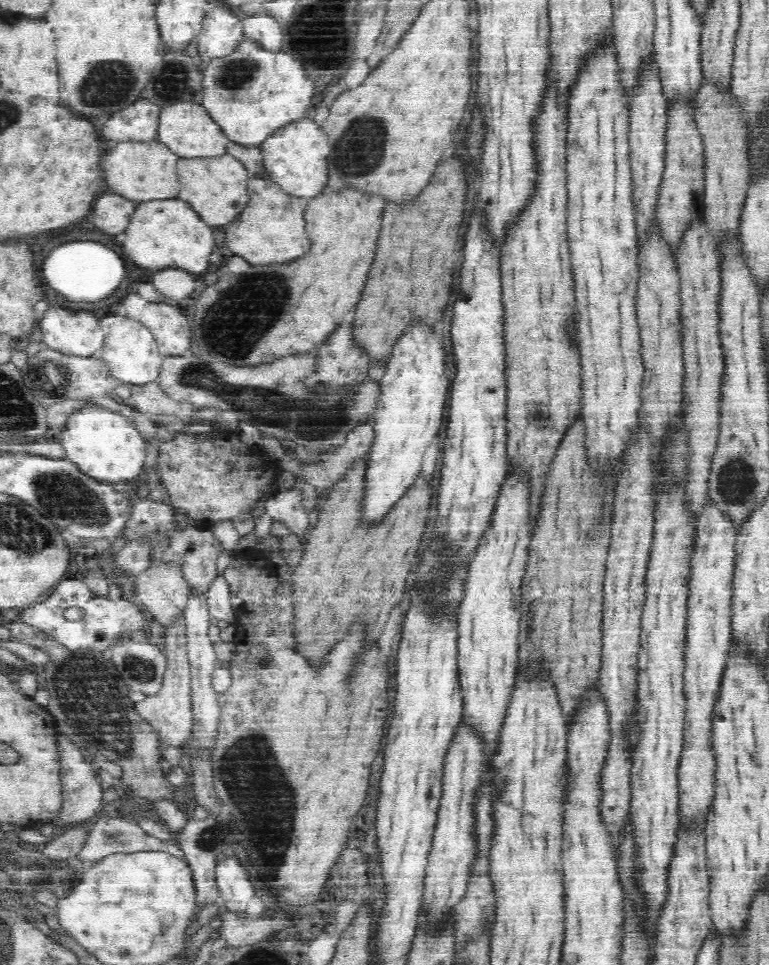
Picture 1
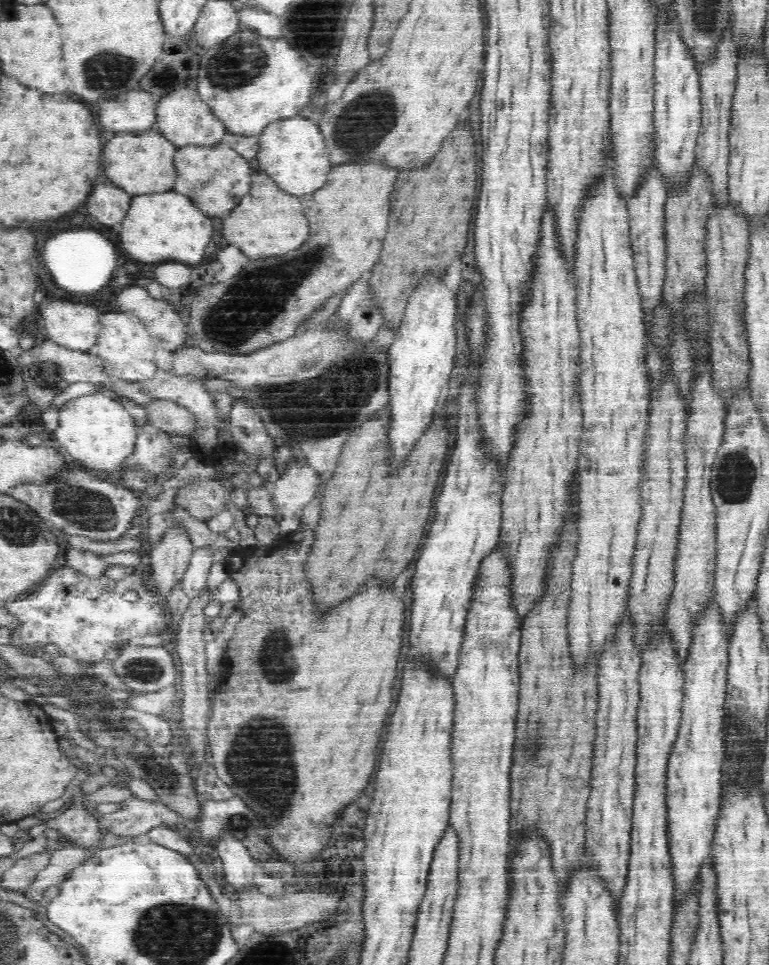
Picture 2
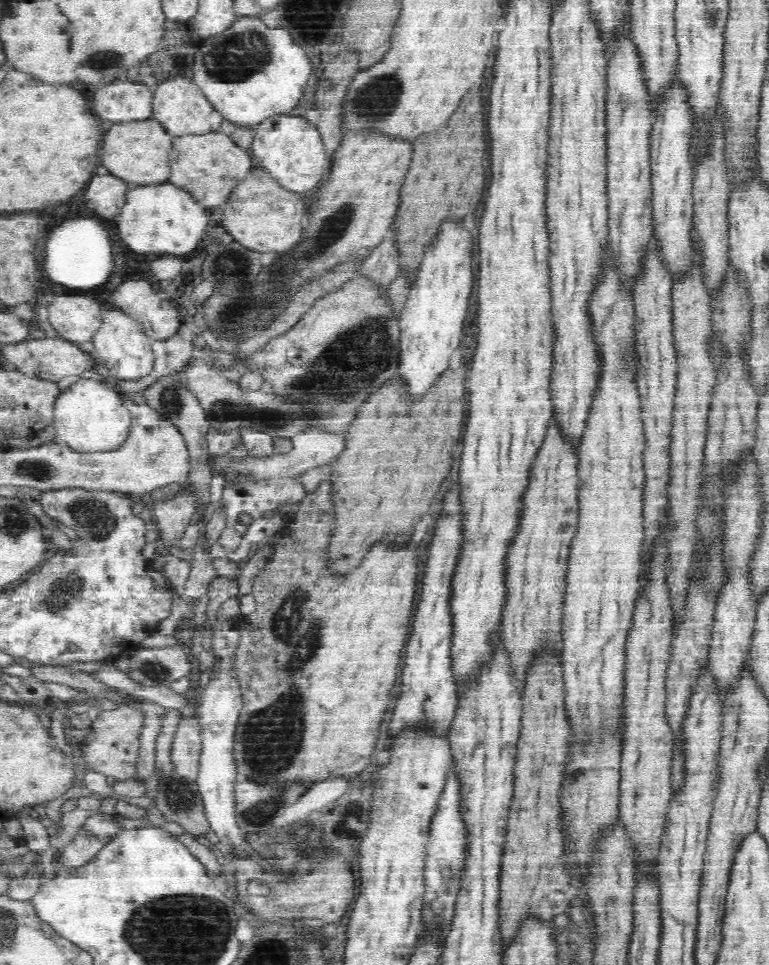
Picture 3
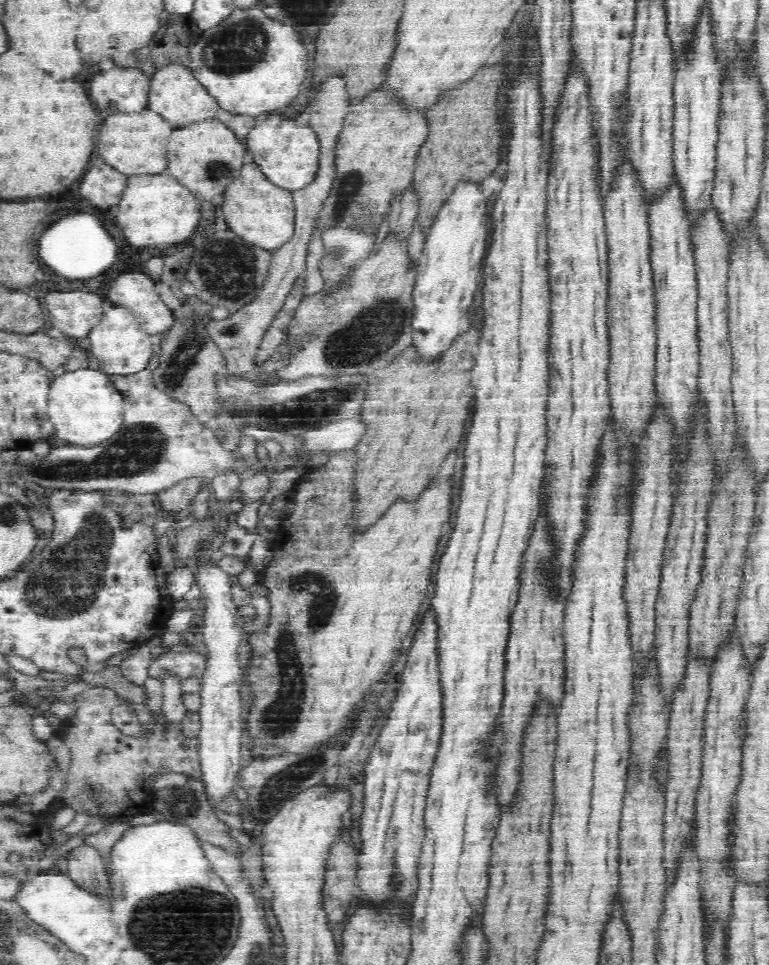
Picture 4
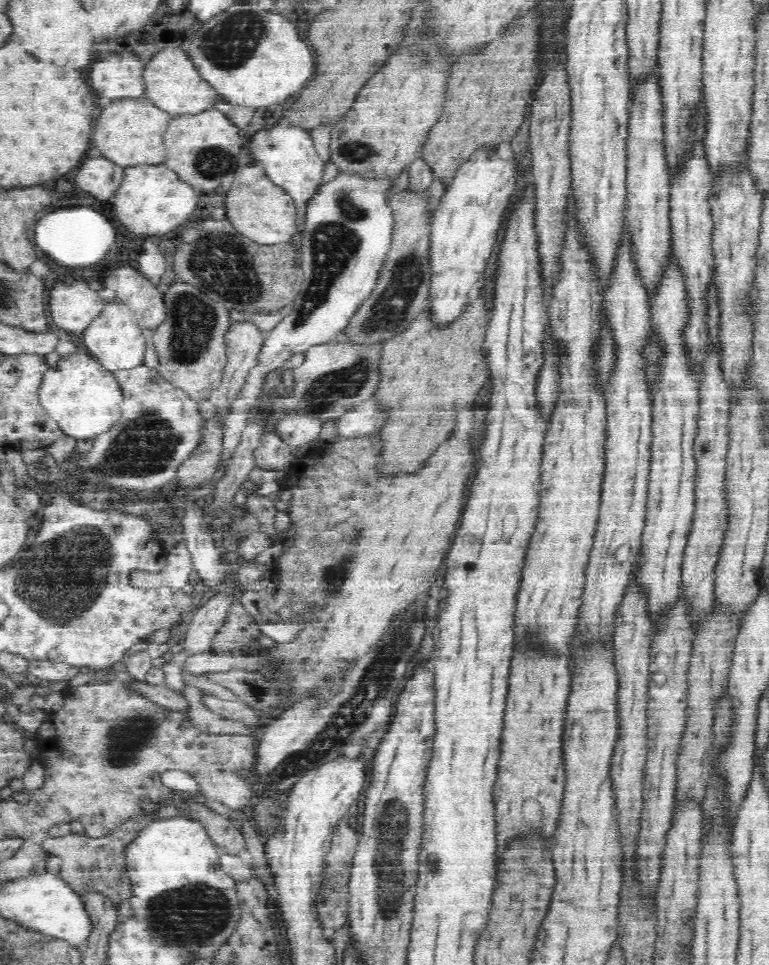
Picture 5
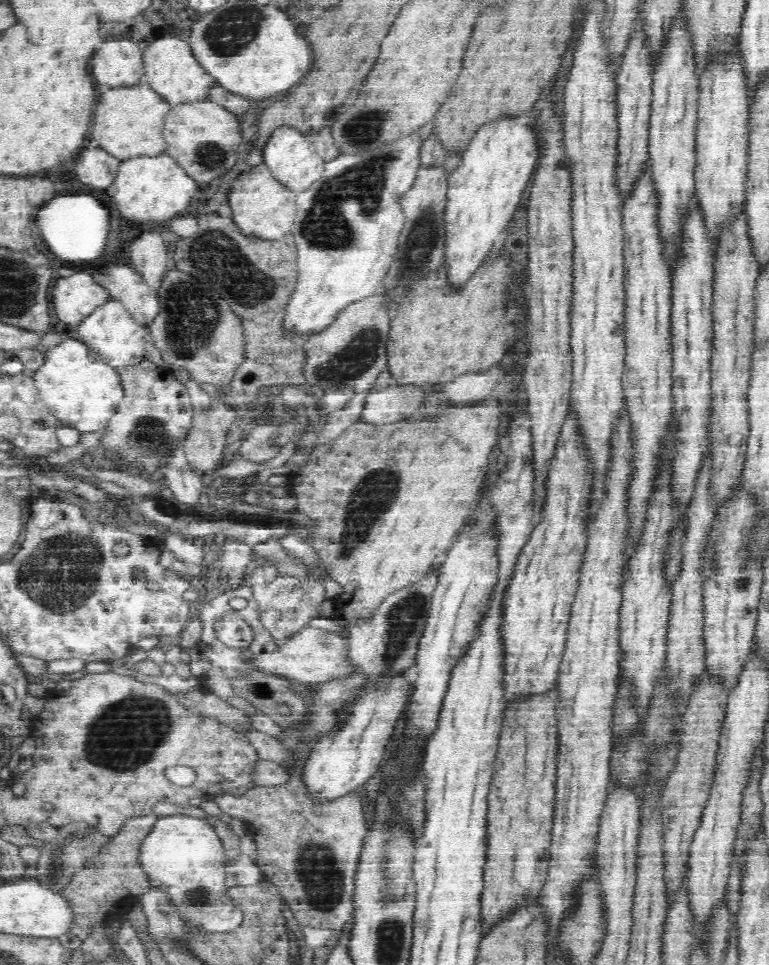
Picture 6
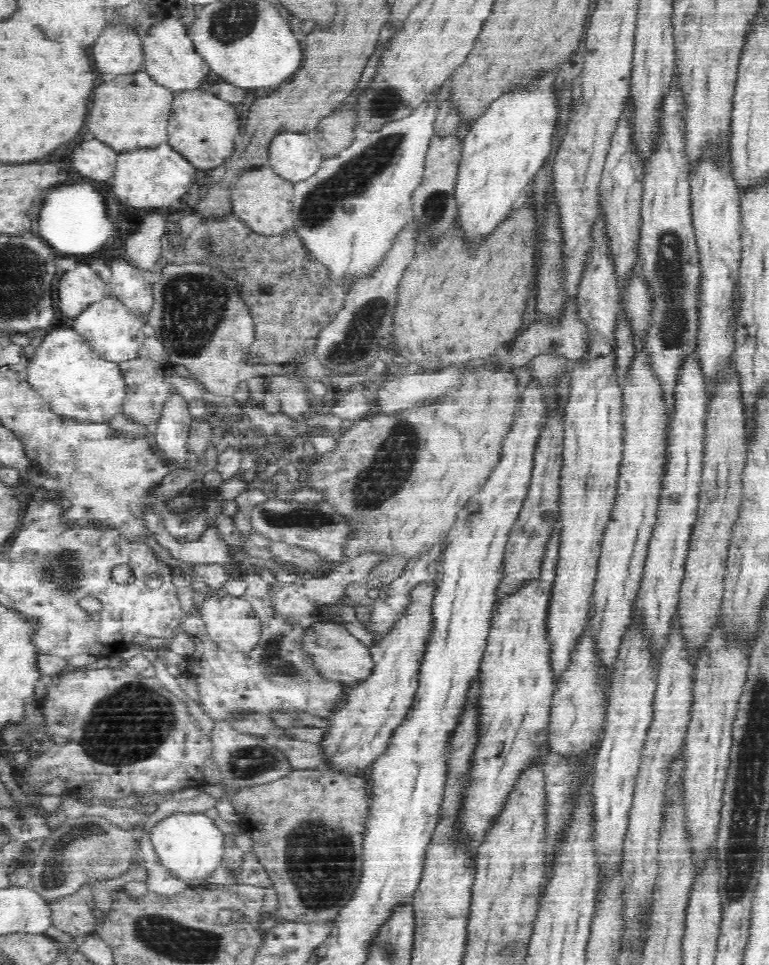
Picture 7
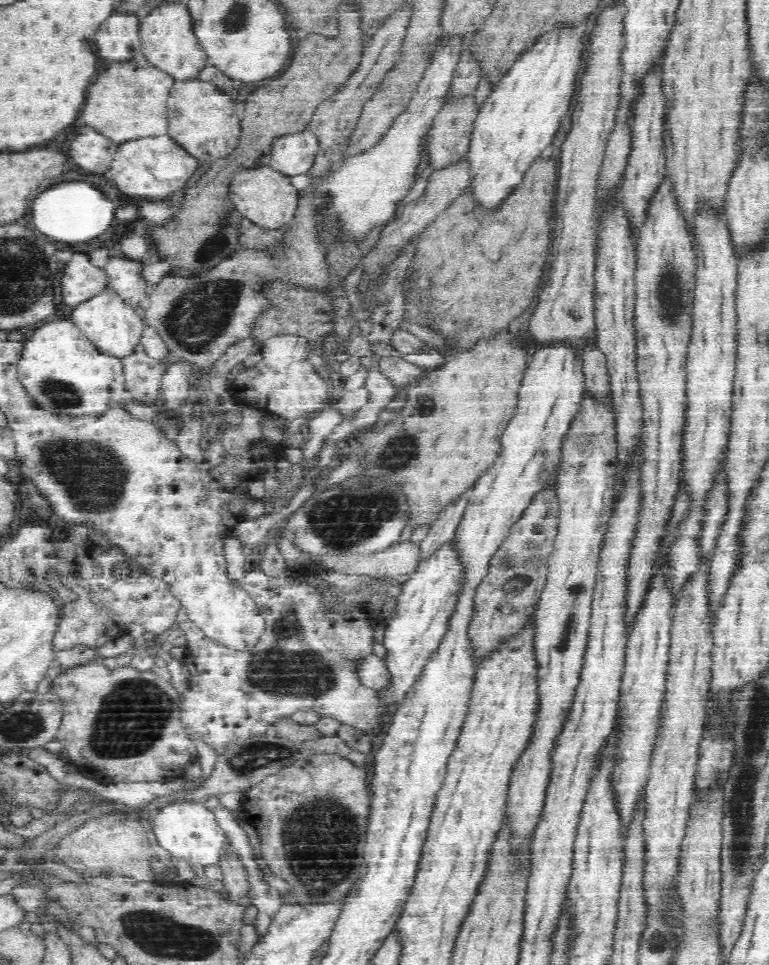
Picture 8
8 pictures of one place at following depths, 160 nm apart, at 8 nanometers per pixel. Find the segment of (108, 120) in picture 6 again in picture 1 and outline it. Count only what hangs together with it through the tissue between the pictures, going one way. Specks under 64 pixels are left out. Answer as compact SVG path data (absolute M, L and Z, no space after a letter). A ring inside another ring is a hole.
M157 138L152 140L120 140L115 148L106 148L102 168L111 192L123 194L130 200L164 200L179 196L177 162L180 157Z

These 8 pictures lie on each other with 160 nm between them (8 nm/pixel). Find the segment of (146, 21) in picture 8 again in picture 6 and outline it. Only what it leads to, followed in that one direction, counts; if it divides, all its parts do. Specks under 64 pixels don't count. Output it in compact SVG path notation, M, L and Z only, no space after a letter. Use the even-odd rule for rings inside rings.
M168 32L160 36L142 49L145 79L152 89L164 96L170 104L180 104L183 101L196 101L208 97L208 90L217 82L206 68L193 55L188 40L180 40L176 32Z

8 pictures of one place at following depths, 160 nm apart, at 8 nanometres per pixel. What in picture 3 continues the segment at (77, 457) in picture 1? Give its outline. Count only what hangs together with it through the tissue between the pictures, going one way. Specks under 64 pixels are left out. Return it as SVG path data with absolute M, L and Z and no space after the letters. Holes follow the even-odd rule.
M82 378L64 391L60 391L52 402L56 442L66 443L78 452L114 450L127 438L131 417L118 391L106 381Z

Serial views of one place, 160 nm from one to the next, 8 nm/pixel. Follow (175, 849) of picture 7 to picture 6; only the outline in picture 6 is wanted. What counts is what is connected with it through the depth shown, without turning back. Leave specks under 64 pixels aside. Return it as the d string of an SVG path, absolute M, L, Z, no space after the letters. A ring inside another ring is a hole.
M174 814L174 816L160 816L144 840L141 858L141 865L148 873L151 886L164 886L171 894L174 905L178 907L178 914L183 921L196 921L202 928L208 928L212 932L228 932L238 928L244 920L243 910L231 904L228 900L221 900L224 889L224 868L228 863L224 846L212 825L204 816L184 816L184 814Z

